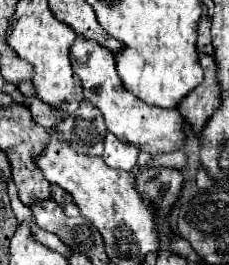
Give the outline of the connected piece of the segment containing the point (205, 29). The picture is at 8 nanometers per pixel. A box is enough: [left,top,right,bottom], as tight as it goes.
[197,17,213,55]

